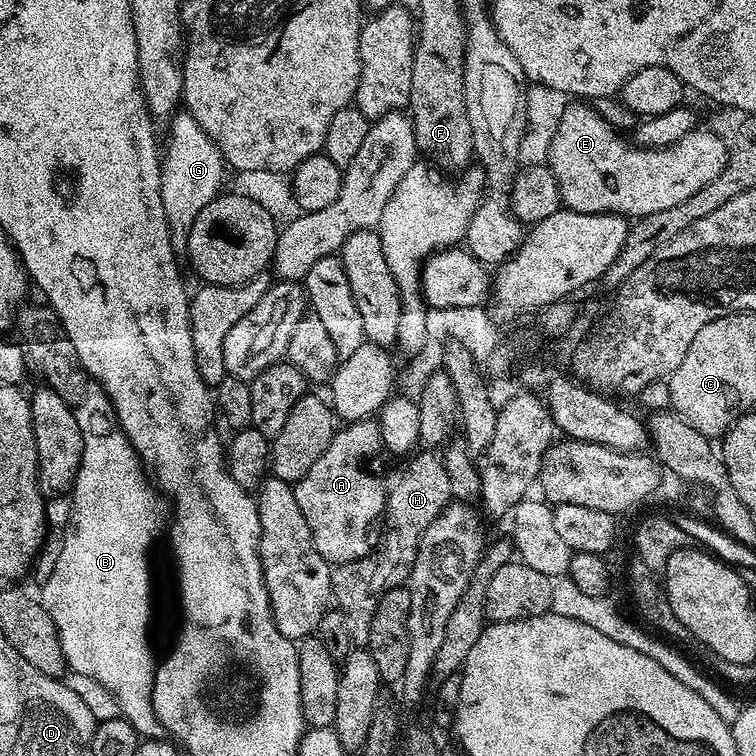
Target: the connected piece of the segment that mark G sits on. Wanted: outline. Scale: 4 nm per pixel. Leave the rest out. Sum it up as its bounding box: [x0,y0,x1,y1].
[160,110,226,250]

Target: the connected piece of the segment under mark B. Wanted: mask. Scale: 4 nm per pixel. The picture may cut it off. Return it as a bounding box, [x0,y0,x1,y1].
[38,386,162,738]

